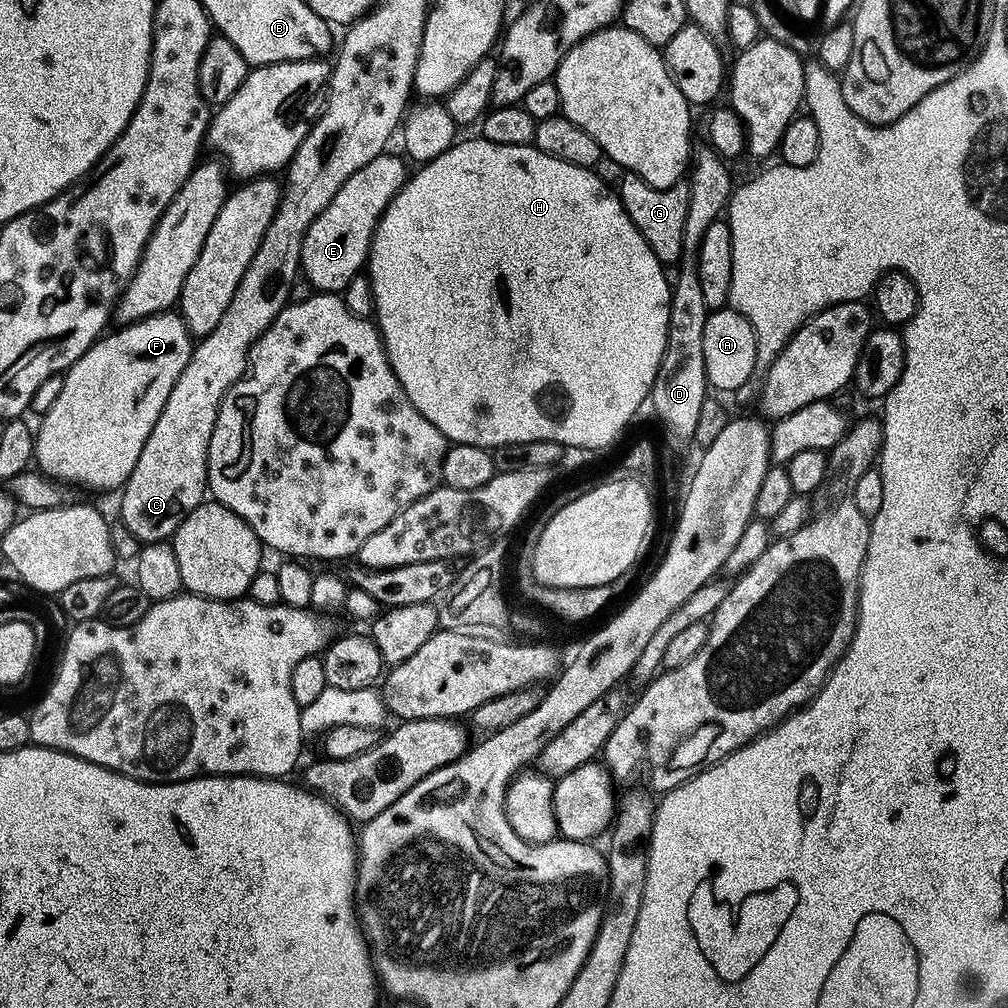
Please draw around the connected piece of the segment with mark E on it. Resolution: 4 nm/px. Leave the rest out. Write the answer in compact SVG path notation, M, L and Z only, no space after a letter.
M385 154L366 162L366 166L362 166L362 170L357 170L338 190L338 194L330 198L326 210L322 210L322 214L318 214L304 231L304 236L300 239L300 266L302 276L316 287L313 289L324 294L343 293L343 288L362 272L368 259L368 248L372 245L372 236L376 233L376 225L380 223L381 216L388 209L388 203L400 193L401 186L410 175L410 168L407 166L409 167L405 157L400 154L397 156Z

